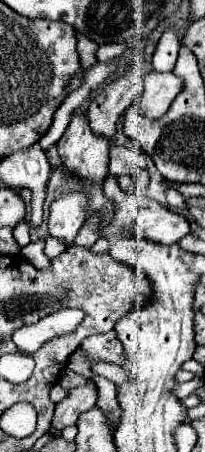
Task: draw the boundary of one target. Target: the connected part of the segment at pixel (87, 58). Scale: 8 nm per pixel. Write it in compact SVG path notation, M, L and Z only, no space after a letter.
M77 33L77 53L79 53L79 59L81 59L81 71L87 71L97 63L95 51L97 51L97 43L93 43L91 39Z

